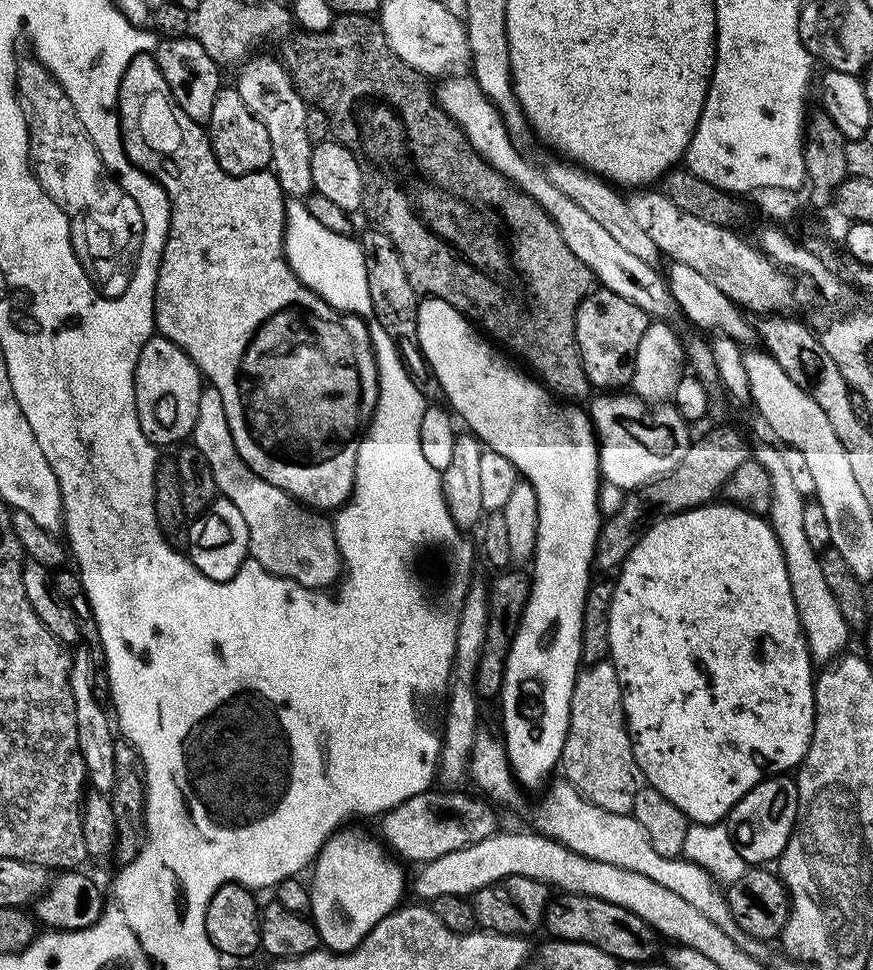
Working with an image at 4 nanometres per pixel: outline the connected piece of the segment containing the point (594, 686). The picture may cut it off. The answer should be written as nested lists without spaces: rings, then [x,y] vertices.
[[[612,663],[590,664],[581,667],[577,672],[574,694],[570,702],[568,733],[560,755],[560,764],[562,765],[563,779],[569,780],[594,806],[602,806],[602,810],[610,810],[614,814],[631,813],[634,798],[642,786],[642,777],[638,762],[634,758],[632,735],[628,732],[628,721],[624,719],[624,703],[618,674]]]

